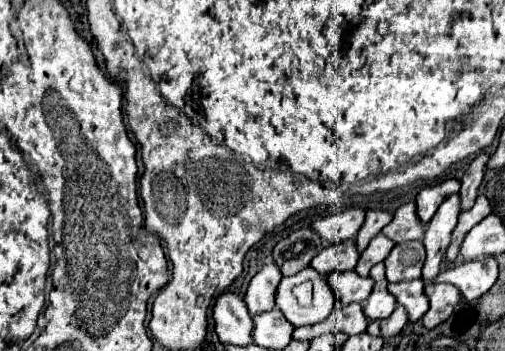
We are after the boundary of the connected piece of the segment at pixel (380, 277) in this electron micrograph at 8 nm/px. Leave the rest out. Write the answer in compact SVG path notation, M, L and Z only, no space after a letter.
M383 263L375 265L375 267L369 271L369 277L375 281L375 285L373 285L373 291L371 291L369 299L363 303L363 313L367 315L369 321L385 319L387 315L393 313L393 309L397 307L397 301L395 301L395 297L387 291L387 279L385 279Z

